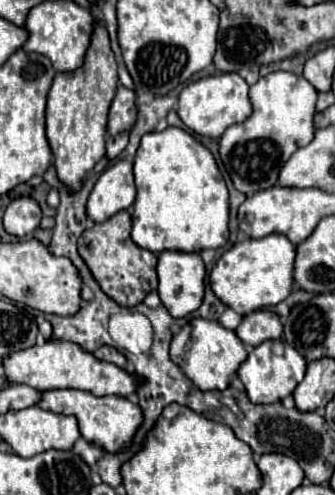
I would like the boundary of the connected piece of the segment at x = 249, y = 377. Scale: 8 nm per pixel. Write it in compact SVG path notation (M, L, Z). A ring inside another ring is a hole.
M282 339L266 341L266 343L254 347L254 351L248 355L248 359L238 369L238 377L242 379L250 401L262 403L262 405L270 405L270 403L276 403L284 397L292 395L292 391L304 379L304 373L306 373L306 359L294 347L284 343Z

